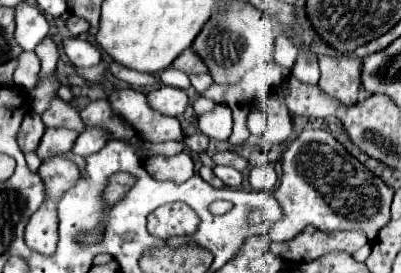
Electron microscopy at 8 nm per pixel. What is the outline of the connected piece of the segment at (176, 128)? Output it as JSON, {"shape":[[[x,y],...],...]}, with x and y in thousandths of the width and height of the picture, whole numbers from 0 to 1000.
{"shape":[[[327,322],[287,330],[272,344],[272,374],[292,418],[317,418],[317,447],[332,454],[332,469],[342,469],[342,491],[372,520],[456,505],[446,440],[382,403],[357,337]]]}

